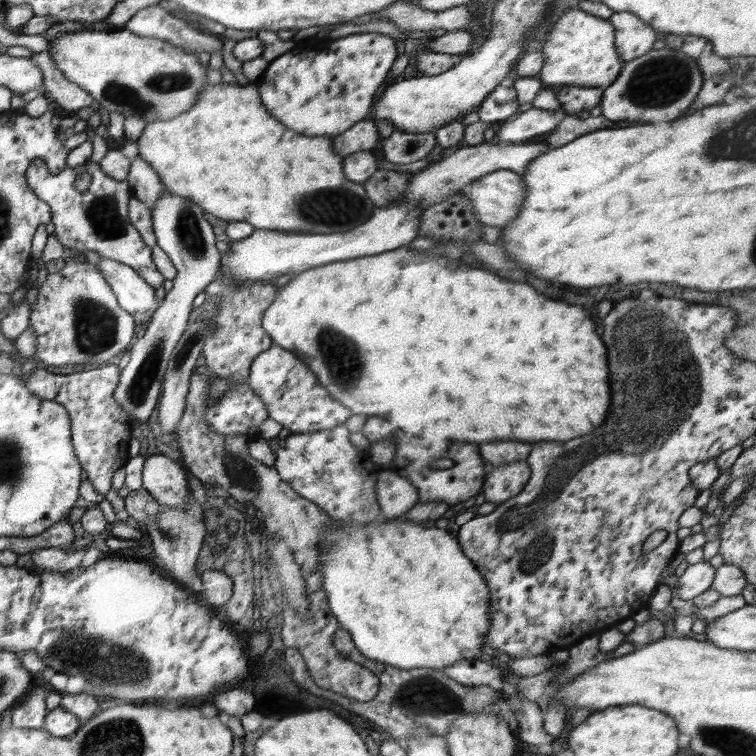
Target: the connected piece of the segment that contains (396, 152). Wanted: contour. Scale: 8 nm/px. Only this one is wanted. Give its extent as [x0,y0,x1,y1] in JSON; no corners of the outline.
[385,131,435,165]

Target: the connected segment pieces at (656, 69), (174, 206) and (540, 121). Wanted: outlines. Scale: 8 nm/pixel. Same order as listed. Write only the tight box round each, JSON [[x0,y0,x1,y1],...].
[[601,49,703,123],[113,189,221,426],[498,108,564,144]]

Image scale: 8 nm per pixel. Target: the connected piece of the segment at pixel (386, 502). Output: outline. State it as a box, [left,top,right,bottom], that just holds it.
[375,468,418,519]

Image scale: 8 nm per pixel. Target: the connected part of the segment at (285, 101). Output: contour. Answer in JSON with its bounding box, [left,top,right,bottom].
[256,32,397,138]

